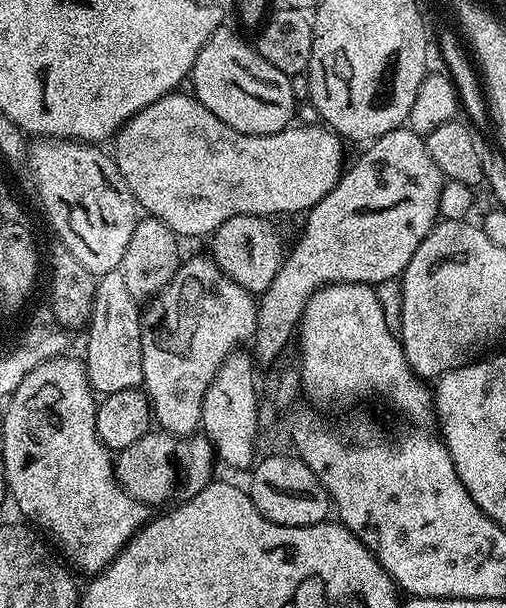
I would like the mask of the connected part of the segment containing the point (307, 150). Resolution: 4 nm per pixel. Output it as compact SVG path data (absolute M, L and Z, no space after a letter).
M181 93L164 94L126 120L115 135L111 157L138 207L148 217L163 220L182 239L212 236L231 216L240 214L300 215L337 187L347 166L341 135L321 124L291 124L274 134L244 134L223 124L192 93Z

